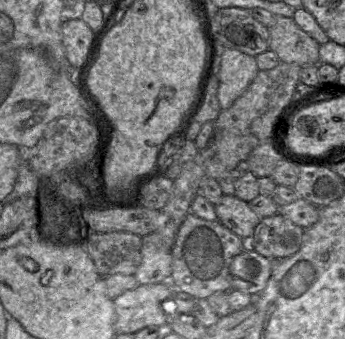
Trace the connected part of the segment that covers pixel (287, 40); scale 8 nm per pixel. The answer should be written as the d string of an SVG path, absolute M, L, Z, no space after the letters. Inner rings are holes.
M276 16L274 25L268 29L270 33L269 49L277 54L281 62L297 64L301 67L320 64L319 48L321 45L303 31L293 18Z

